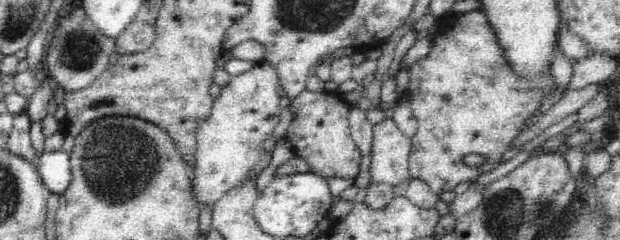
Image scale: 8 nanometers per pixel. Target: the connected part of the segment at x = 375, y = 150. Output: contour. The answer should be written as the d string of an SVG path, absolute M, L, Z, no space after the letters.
M384 118L374 125L370 184L374 182L395 186L409 180L411 147L411 139L402 133L392 118Z

